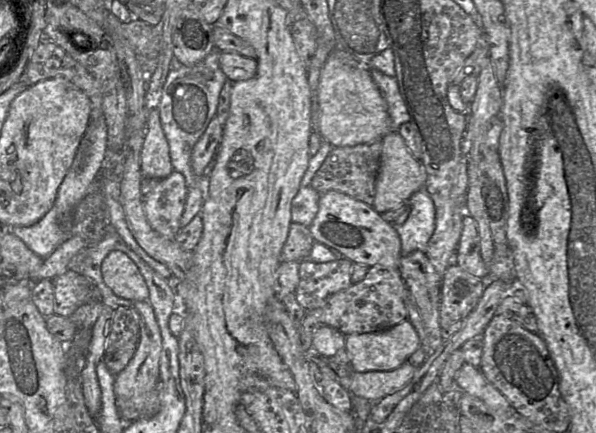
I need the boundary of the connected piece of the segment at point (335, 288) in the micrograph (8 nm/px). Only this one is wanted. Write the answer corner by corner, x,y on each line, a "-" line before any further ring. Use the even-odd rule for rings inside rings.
345,257
322,263
302,260
299,282
294,291
297,302
306,311
322,307
331,295
352,285
353,265

